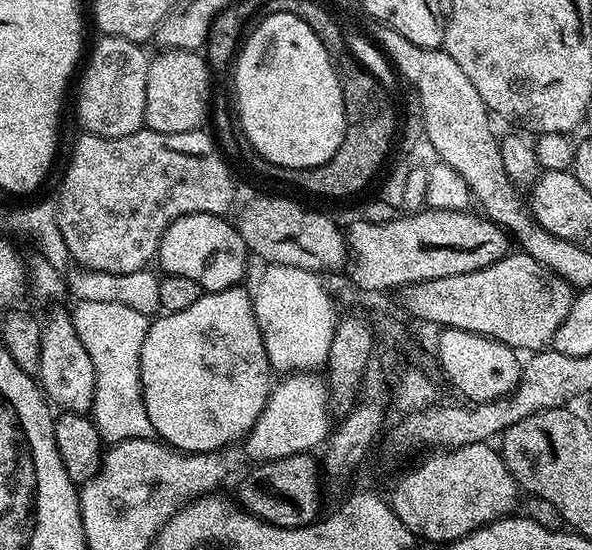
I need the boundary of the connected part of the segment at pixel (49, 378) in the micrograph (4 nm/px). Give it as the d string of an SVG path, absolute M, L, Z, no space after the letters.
M65 309L55 310L42 323L39 332L41 364L37 381L50 405L60 411L86 415L94 404L94 370L88 352L74 332L73 320Z

